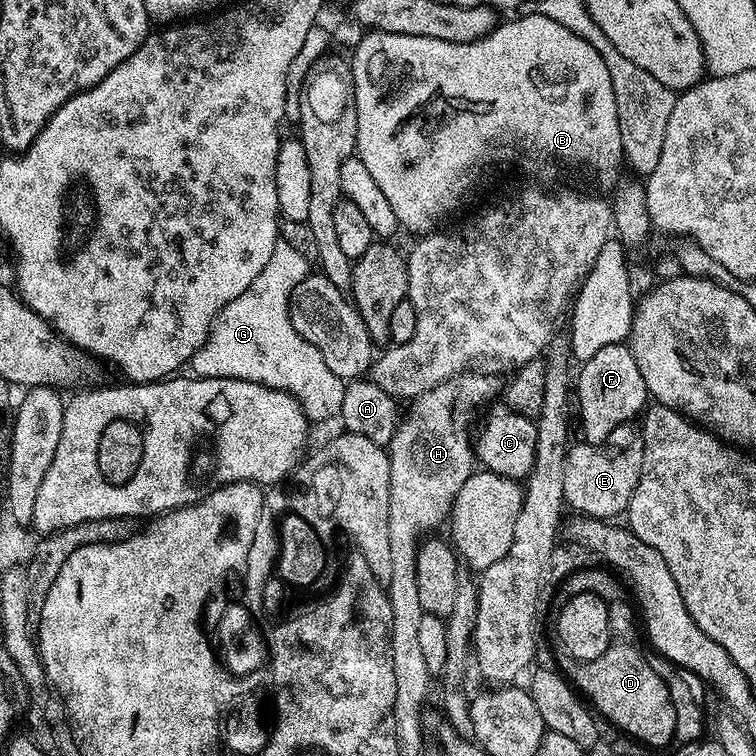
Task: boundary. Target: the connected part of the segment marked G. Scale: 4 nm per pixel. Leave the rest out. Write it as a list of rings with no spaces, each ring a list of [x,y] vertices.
[[[277,239],[274,254],[270,254],[270,262],[262,269],[262,274],[234,298],[216,315],[208,341],[192,355],[190,361],[191,375],[202,380],[245,380],[258,382],[267,388],[289,392],[304,407],[304,414],[309,421],[329,418],[340,414],[342,410],[342,394],[346,381],[338,378],[330,366],[326,366],[326,358],[318,354],[318,350],[310,342],[306,342],[292,325],[292,316],[288,312],[290,294],[298,282],[310,275],[310,263],[298,254],[284,240]]]

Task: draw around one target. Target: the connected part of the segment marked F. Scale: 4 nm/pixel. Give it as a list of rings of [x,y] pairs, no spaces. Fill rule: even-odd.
[[[627,343],[602,346],[594,358],[583,361],[579,367],[580,376],[578,372],[574,380],[574,396],[580,399],[580,428],[587,443],[600,446],[627,420],[636,415],[637,419],[645,411],[650,397],[646,382],[642,382],[642,370],[638,370],[638,362],[634,362],[634,354]]]

